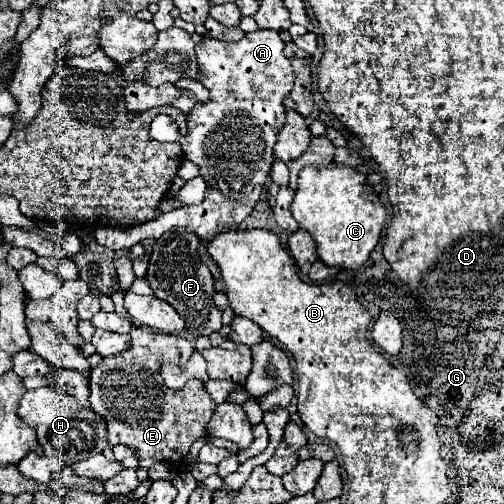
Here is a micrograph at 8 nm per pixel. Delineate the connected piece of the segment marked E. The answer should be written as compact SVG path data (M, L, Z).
M131 329L131 349L103 357L97 367L91 369L91 409L101 415L109 429L109 445L129 445L139 453L139 459L157 457L161 461L183 461L193 441L205 437L207 423L215 411L203 381L189 379L183 389L167 389L161 379L163 365L183 367L191 353L193 343L181 335L149 333L147 329Z

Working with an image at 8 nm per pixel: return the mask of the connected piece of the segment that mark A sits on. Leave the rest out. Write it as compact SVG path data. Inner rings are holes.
M257 29L247 33L237 43L225 43L219 39L211 39L205 35L203 43L195 47L197 63L199 63L199 81L209 89L209 101L205 105L195 105L195 109L187 115L187 135L181 139L181 147L185 159L193 161L199 167L199 175L209 183L205 199L199 205L187 205L183 209L173 209L169 215L161 215L153 221L147 221L139 227L131 229L115 229L115 227L99 227L95 229L95 239L99 245L109 247L113 251L129 249L145 237L159 239L167 227L179 225L191 229L201 243L209 241L223 233L223 229L237 227L257 205L263 187L267 185L267 177L273 163L273 145L279 129L285 125L285 109L283 99L291 91L293 83L293 69L287 57L283 55L283 41L279 33L273 29Z

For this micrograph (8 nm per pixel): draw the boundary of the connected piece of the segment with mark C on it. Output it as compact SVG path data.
M331 163L329 167L305 167L299 173L299 187L291 203L291 213L301 229L309 231L317 243L319 259L329 267L355 271L365 265L375 249L387 221L385 205L367 187L367 177L353 167Z

